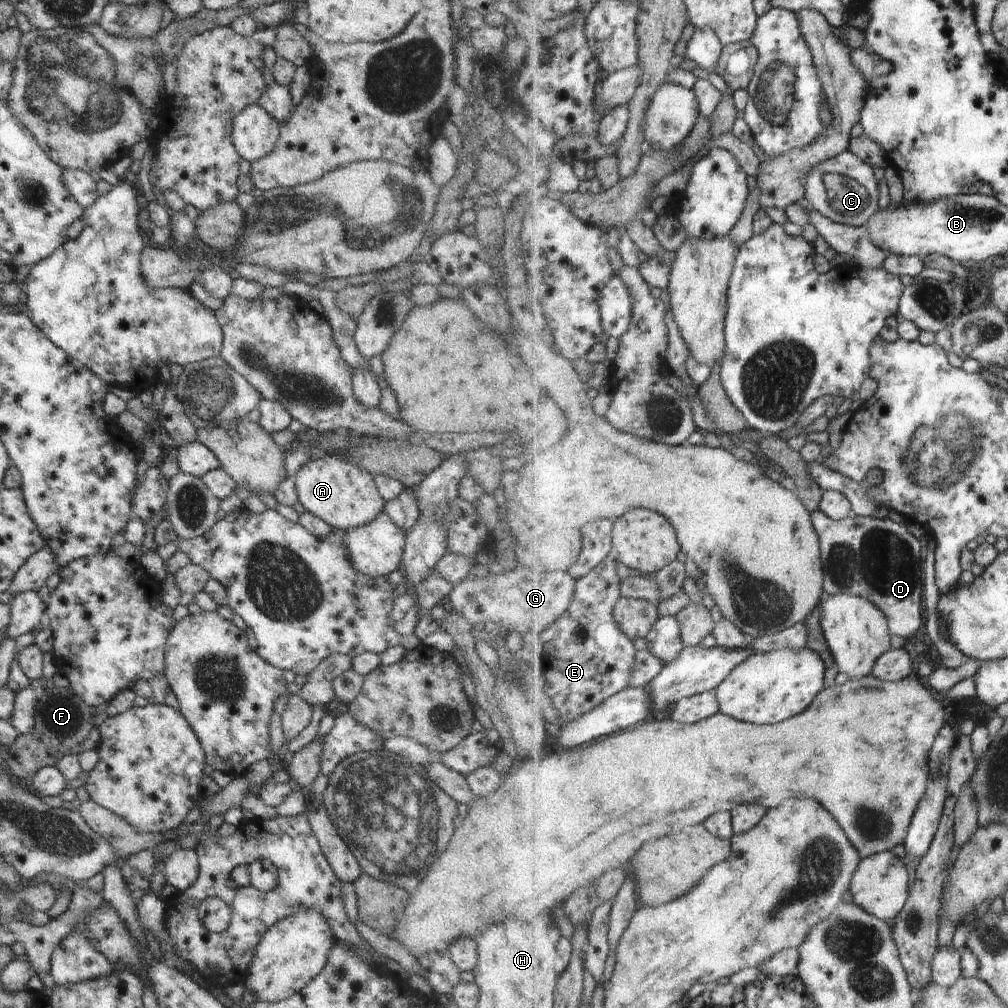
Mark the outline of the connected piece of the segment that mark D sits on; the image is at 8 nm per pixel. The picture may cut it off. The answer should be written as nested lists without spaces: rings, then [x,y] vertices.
[[[822,510],[812,514],[816,530],[820,533],[822,540],[827,595],[833,597],[850,593],[869,598],[884,611],[893,637],[900,636],[908,641],[910,638],[916,638],[918,628],[922,628],[922,624],[924,624],[922,604],[924,604],[925,583],[922,578],[922,570],[918,566],[920,554],[922,554],[922,541],[918,540],[918,537],[910,530],[908,521],[898,523],[892,518],[879,519],[856,514],[854,518],[848,517],[838,522]]]

